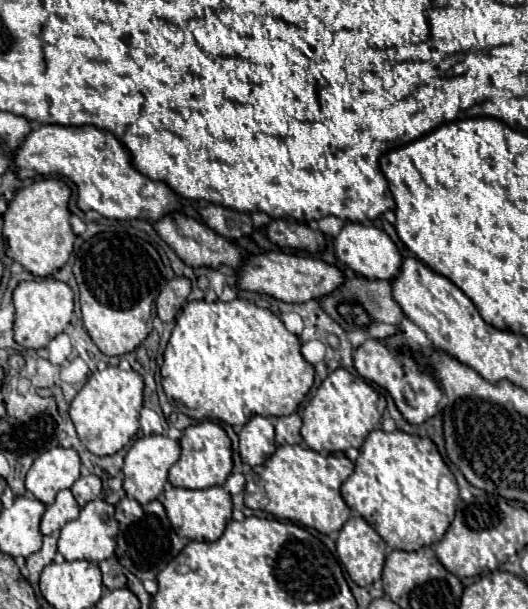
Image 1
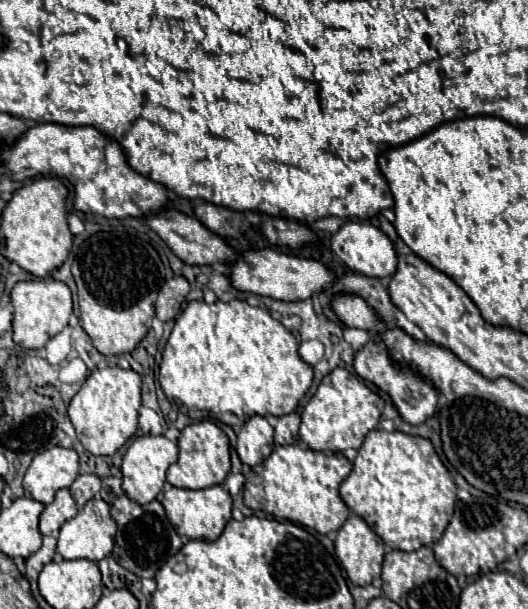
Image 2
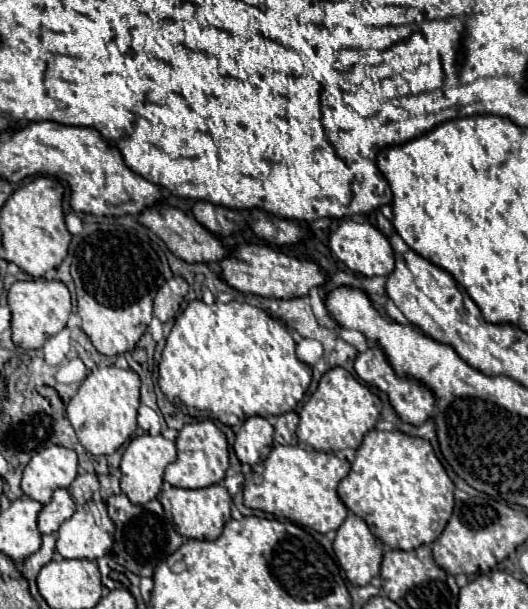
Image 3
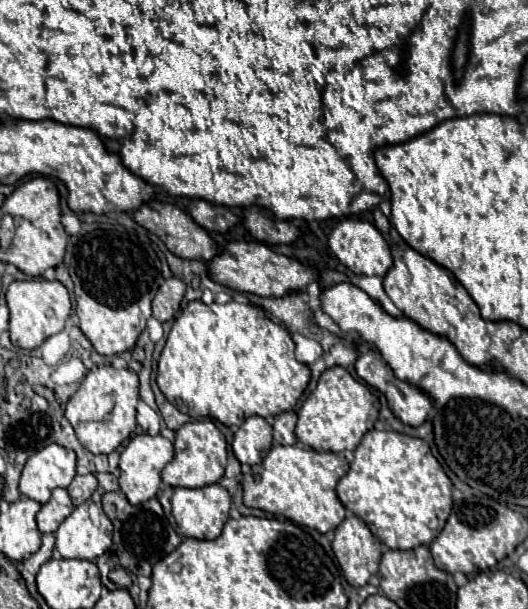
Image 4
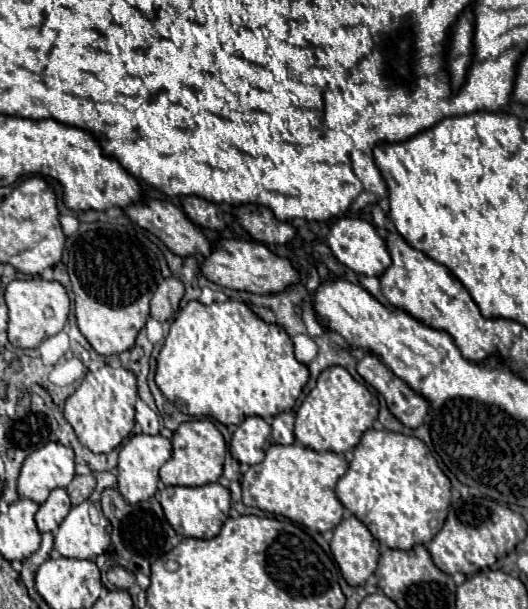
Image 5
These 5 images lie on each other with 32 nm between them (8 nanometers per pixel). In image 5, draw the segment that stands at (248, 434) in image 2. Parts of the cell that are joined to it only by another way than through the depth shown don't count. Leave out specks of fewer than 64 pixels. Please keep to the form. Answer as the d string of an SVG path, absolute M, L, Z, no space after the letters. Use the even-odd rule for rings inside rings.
M258 416L246 418L230 440L230 454L244 464L258 464L270 446L270 424Z

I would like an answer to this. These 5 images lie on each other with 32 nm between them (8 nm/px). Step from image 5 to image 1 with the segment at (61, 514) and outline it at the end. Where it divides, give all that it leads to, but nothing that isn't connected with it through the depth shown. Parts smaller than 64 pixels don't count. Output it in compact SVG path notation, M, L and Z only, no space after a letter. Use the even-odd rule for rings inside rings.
M60 490L56 494L54 504L46 506L46 512L42 514L42 522L40 522L40 532L46 536L58 536L60 528L74 520L80 514L80 506L76 504L74 496L70 490Z

